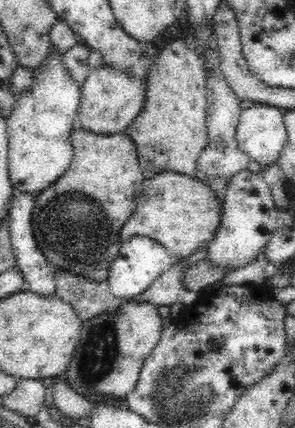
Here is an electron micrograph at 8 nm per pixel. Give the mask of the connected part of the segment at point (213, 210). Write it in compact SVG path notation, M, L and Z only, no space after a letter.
M161 172L146 178L136 200L136 210L120 229L122 243L134 236L156 240L175 260L185 259L198 251L200 245L212 241L216 234L222 202L216 200L214 191L198 179L177 172Z

